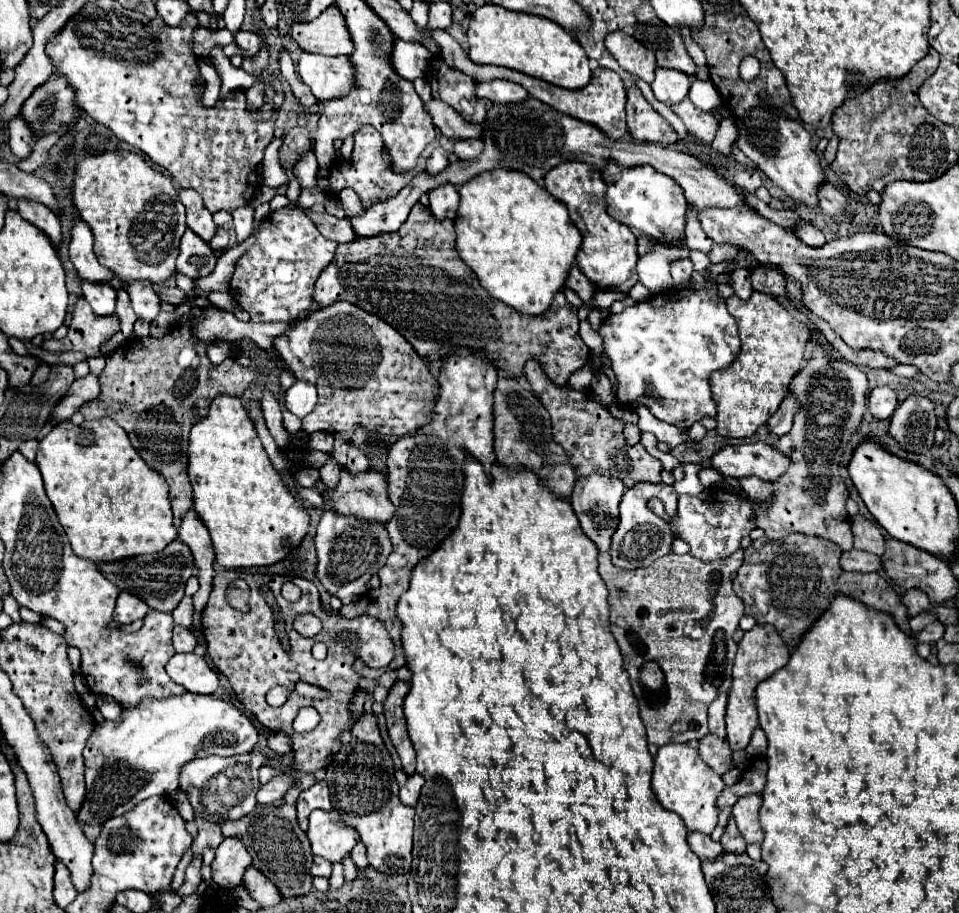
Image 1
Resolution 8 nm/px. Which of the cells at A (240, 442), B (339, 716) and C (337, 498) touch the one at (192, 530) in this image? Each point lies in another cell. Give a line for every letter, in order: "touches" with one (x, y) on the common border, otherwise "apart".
A: touches (208, 532)
B: touches (207, 600)
C: apart

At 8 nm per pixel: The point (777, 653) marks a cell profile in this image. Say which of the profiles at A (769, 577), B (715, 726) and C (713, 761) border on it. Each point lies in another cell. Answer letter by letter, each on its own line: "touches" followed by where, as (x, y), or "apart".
A: touches (776, 632)
B: touches (724, 716)
C: touches (729, 744)

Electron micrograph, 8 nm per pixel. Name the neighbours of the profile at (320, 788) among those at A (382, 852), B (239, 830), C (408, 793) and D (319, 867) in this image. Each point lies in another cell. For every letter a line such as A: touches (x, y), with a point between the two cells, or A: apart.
A: touches (329, 794)
B: touches (297, 820)
C: apart
D: apart

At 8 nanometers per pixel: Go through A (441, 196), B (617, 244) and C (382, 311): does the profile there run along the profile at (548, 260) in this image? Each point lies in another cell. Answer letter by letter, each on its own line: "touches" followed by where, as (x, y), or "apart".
A: touches (459, 202)
B: touches (570, 218)
C: touches (489, 292)

